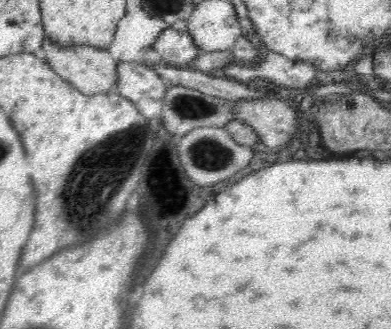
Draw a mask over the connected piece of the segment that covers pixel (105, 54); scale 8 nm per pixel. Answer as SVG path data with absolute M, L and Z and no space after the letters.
M48 38L42 42L41 46L44 49L44 60L54 70L54 73L66 79L71 85L74 85L81 94L97 95L115 90L118 62L108 49L99 49L91 45L59 47Z

